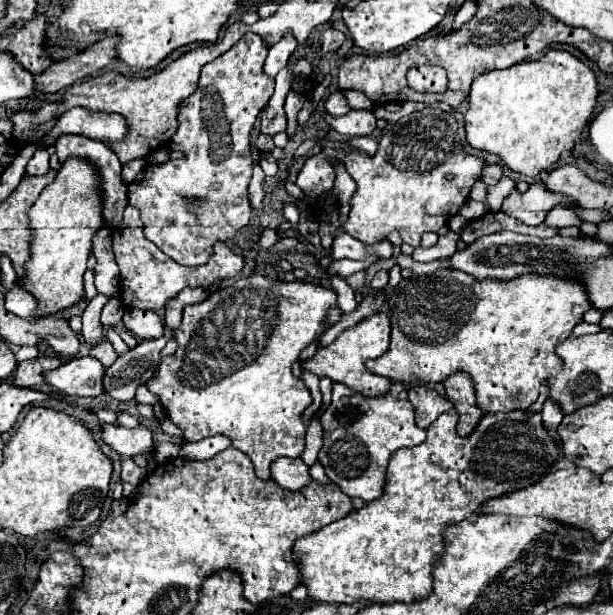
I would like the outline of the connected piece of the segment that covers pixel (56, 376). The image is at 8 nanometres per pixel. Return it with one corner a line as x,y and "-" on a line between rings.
87,356
45,372
45,380
69,396
99,396
103,394
105,370
97,358

